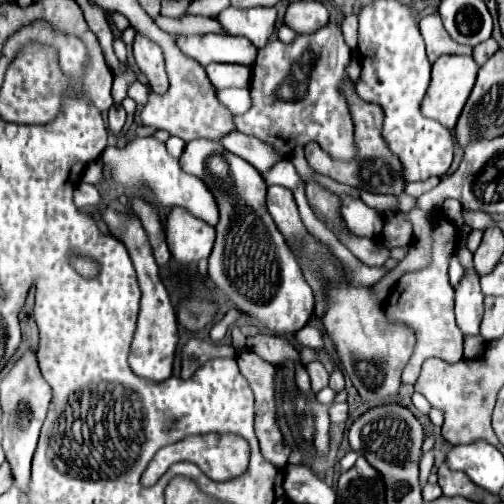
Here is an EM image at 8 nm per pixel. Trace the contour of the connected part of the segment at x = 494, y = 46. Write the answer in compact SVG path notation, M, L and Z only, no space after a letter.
M489 38L489 40L485 40L485 42L481 42L481 44L477 44L477 46L473 48L473 58L475 58L475 62L481 66L481 64L485 64L497 50L499 50L499 44L495 42L495 38Z

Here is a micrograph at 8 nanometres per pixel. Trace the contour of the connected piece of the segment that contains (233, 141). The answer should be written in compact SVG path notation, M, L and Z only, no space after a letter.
M229 132L219 142L227 152L247 160L259 172L269 170L277 162L277 160L273 160L273 152L269 152L269 146L261 144L261 140L257 140L253 136L245 136L241 132Z

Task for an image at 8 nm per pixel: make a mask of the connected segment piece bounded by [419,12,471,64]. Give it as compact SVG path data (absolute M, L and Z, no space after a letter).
M437 12L421 18L419 28L421 28L421 34L425 38L427 56L429 56L431 64L443 54L471 54L471 48L465 48L465 46L453 42L451 36L447 36L447 30L443 28Z

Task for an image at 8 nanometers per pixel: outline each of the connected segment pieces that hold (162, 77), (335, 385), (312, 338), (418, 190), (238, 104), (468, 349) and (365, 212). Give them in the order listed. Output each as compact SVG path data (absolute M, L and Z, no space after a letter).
M137 34L133 42L133 56L141 74L145 74L149 88L157 94L163 94L169 86L169 78L165 72L165 58L161 46L147 36Z
M333 360L333 364L335 364L335 370L333 370L331 378L329 378L329 386L331 386L335 392L339 392L339 390L345 388L345 378L343 378L343 372L341 372L341 368L337 366L335 360Z
M307 324L304 328L295 334L295 340L299 346L311 348L311 350L327 350L325 346L324 335L314 326Z
M439 178L425 180L425 182L413 182L413 184L407 184L407 186L405 186L405 194L409 194L409 196L417 198L417 196L421 196L421 194L429 192L431 188L435 188L437 184L439 184Z
M225 88L225 90L217 90L217 98L219 98L219 102L225 108L229 108L231 114L243 114L251 106L251 98L249 98L249 90L247 88Z
M473 336L465 340L465 358L479 358L485 350L485 342L481 340L481 336Z
M343 196L343 208L341 216L347 228L355 236L365 236L365 238L375 238L383 230L383 218L377 210L365 206L361 200L353 200L351 196Z

